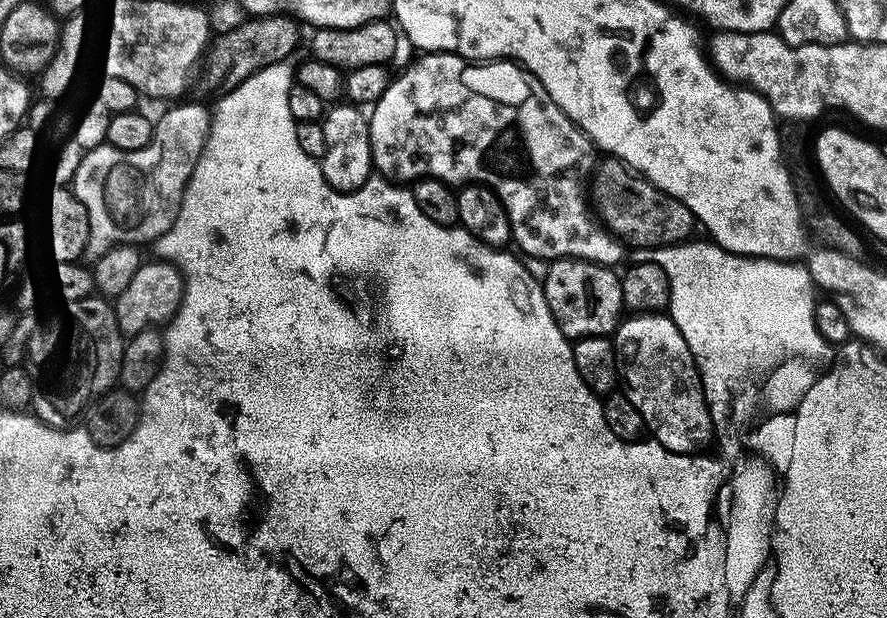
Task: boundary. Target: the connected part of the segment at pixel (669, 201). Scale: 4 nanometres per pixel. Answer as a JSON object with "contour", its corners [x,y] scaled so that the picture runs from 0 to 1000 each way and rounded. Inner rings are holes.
{"contour":[[[693,256],[682,259],[685,261],[682,265],[680,261],[675,267],[670,285],[670,330],[675,351],[676,346],[679,350],[676,353],[681,366],[696,388],[708,398],[714,395],[718,405],[756,403],[758,395],[770,396],[781,380],[779,375],[780,362],[782,369],[782,351],[780,341],[769,325],[751,314],[745,304],[714,278],[711,272],[700,265],[698,259]]]}

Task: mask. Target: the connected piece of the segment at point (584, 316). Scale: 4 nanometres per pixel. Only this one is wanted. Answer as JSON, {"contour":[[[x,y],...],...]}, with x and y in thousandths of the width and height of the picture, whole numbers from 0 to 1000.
{"contour":[[[644,417],[621,422],[617,434],[618,442],[611,447],[613,481],[634,540],[641,547],[689,545],[705,503],[699,447],[690,442],[689,432]]]}

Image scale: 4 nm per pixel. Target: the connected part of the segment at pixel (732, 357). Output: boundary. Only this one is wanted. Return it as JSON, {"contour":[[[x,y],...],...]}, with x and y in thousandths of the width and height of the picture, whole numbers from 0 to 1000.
{"contour":[[[781,387],[775,396],[776,401],[776,460],[773,460],[773,471],[780,479],[780,557],[776,561],[780,574],[780,586],[784,600],[793,599],[795,602],[794,613],[796,615],[821,615],[821,634],[798,634],[798,641],[803,641],[803,662],[807,662],[807,650],[809,647],[828,647],[828,605],[839,605],[843,599],[850,602],[859,602],[866,599],[868,602],[868,650],[873,650],[873,657],[879,660],[888,659],[897,646],[899,636],[906,629],[906,623],[914,615],[915,602],[923,595],[923,589],[928,587],[930,578],[940,573],[932,550],[922,534],[920,526],[920,495],[922,490],[922,479],[915,474],[915,447],[902,427],[884,427],[883,419],[879,417],[849,417],[846,414],[826,414],[817,401],[812,400],[806,392],[799,392],[797,387],[785,388]]]}

